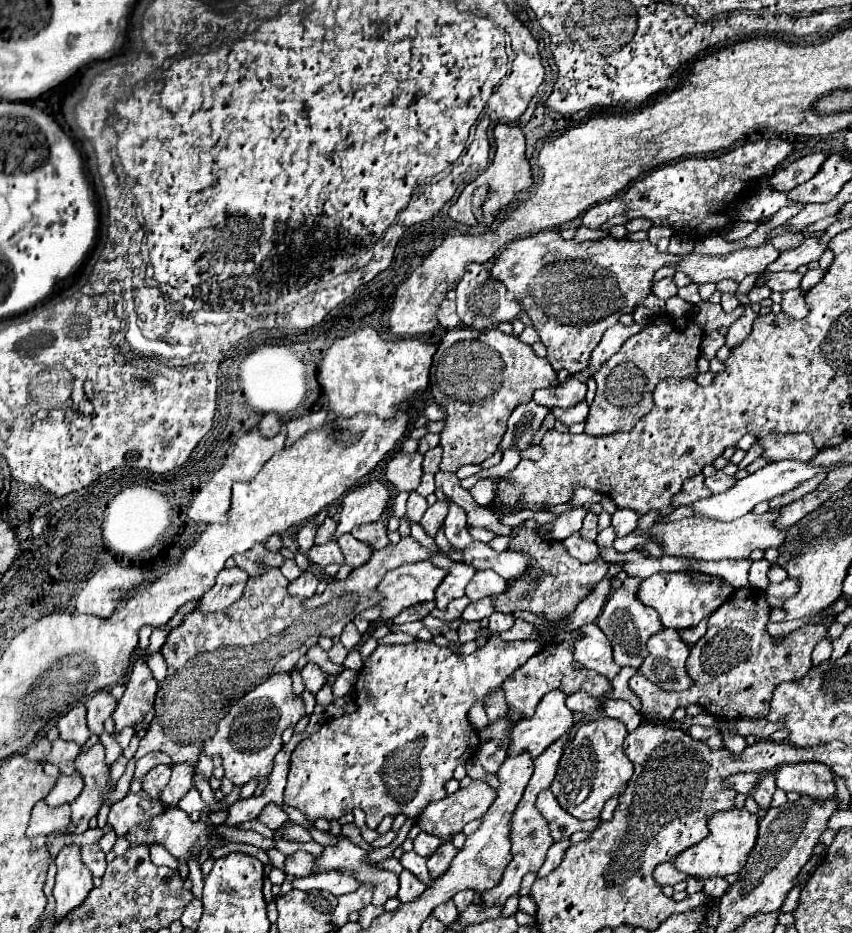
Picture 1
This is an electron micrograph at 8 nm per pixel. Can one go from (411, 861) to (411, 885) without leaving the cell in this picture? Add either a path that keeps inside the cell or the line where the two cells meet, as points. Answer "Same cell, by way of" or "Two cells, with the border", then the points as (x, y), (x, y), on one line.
Two cells, with the border (404, 869), (407, 869), (409, 872), (412, 872), (415, 876), (417, 876), (417, 878), (419, 878), (419, 880), (422, 880), (426, 885), (428, 885)

